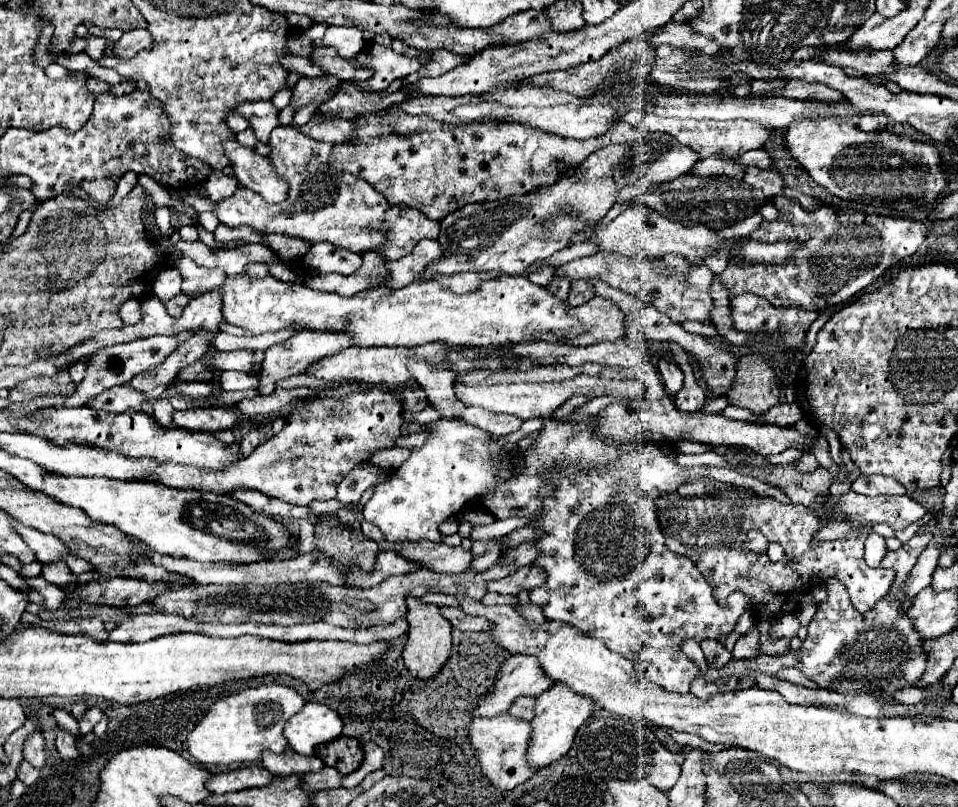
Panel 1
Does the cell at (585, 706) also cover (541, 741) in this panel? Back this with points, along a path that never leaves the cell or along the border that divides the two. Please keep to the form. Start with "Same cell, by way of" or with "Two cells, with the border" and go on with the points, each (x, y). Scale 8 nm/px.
Same cell, by way of (561, 725)

